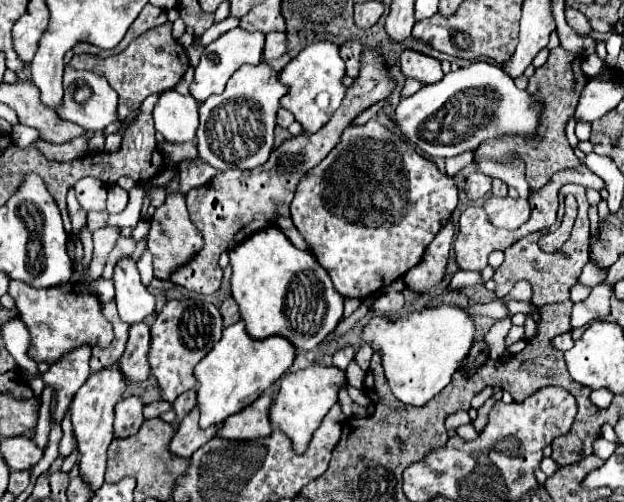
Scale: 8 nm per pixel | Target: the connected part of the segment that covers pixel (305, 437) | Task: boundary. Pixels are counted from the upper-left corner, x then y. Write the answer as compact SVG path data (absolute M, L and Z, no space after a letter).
M309 366L305 370L287 374L281 382L281 390L277 398L273 400L269 408L269 418L273 428L281 430L289 436L291 446L297 454L303 454L315 434L315 430L321 426L325 414L331 410L331 406L337 402L339 384L345 380L345 374L335 366Z

